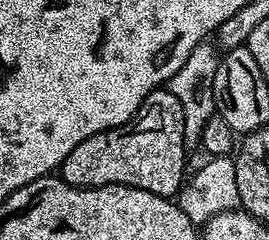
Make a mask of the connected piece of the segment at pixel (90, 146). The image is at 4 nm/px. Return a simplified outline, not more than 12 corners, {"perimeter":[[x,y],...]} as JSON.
{"perimeter":[[171,90],[81,141],[57,171],[74,187],[175,197],[185,116]]}

